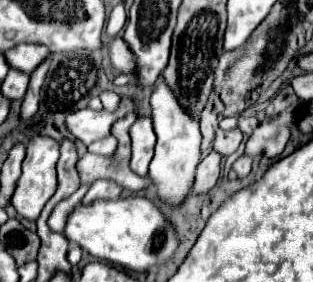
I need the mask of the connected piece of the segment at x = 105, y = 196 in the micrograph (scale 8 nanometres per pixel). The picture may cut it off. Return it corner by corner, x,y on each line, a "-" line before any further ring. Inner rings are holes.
96,182
96,186
90,186
86,196
82,198
84,206
90,206
96,200
114,200
122,194
120,186
112,186
112,182

